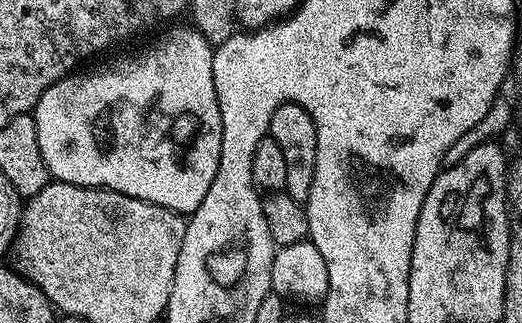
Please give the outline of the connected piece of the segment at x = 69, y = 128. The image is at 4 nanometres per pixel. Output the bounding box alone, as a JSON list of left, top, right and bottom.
[32,25,223,216]

